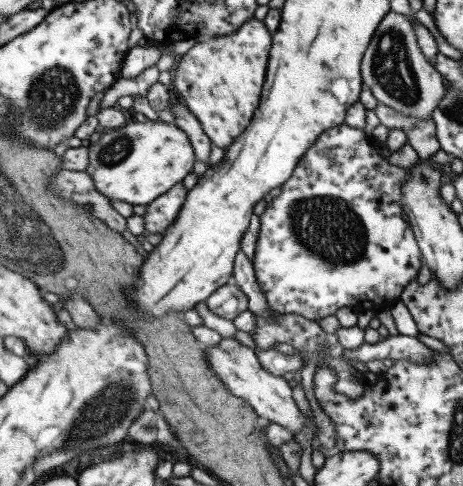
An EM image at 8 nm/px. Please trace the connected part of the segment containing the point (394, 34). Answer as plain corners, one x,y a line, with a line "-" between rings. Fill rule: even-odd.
388,12
378,27
364,53
361,77
379,103
389,106
400,115
418,121
429,120
446,94
442,74
424,57
416,41
416,30
410,17

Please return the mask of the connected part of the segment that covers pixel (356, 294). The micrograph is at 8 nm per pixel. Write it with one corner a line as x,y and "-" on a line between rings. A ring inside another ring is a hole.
343,123
335,128
326,130
320,134
314,145
304,154
304,157
296,165
291,178
282,184
282,193
278,198
268,202
265,212
260,216
260,232
253,257
254,273
256,281
261,284
262,293
268,301
271,309
279,314
300,314
306,320
319,321
321,318
335,315
344,307
351,310
373,310
376,306
393,304
400,300
402,291
412,280
417,280
422,268
423,255
419,250
416,237
412,232
410,223
407,222
402,210
403,185
409,180
409,172
404,167
392,166
389,160
384,160
374,148
376,141
372,135
366,134
360,128
352,128

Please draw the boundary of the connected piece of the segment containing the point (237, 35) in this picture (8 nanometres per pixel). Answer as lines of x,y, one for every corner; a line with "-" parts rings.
253,16
233,33
201,38
180,56
170,89
188,106
204,134
218,148
226,150
244,133
260,105
272,35
263,21

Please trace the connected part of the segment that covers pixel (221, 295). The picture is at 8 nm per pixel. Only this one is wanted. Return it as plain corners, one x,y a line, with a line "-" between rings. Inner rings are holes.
232,281
212,292
205,302
210,312
230,321
249,310
248,296

